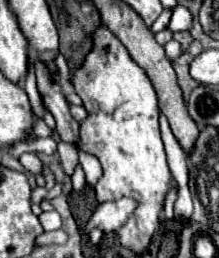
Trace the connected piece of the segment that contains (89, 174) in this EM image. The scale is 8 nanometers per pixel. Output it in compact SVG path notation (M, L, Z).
M78 149L78 153L80 153L80 165L82 165L84 173L86 173L86 181L88 181L88 185L94 185L102 175L102 167L100 167L100 163L98 163L98 159L94 155L88 155L88 153L84 153L80 149Z

